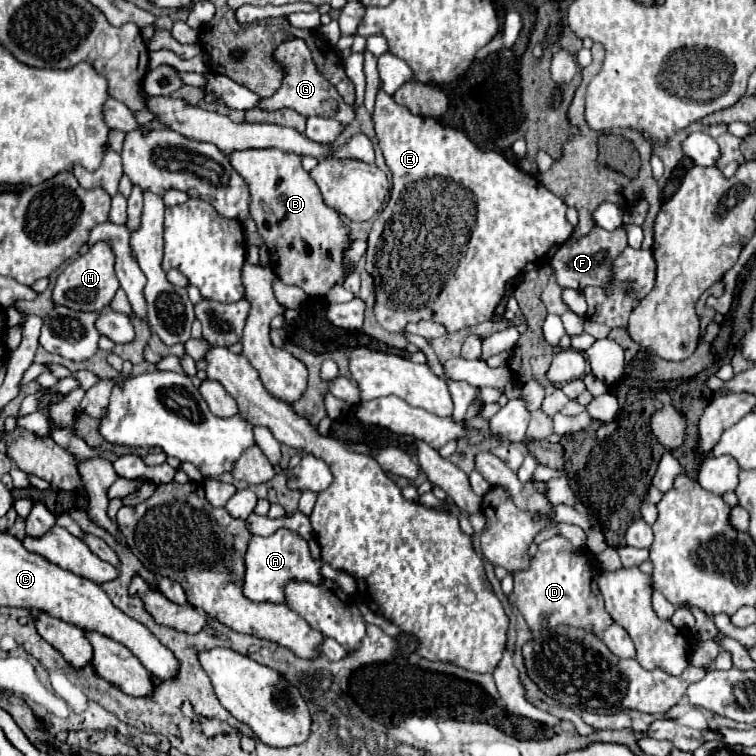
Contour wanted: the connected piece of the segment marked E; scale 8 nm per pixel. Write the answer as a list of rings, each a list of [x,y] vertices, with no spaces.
[[[383,89],[377,91],[373,123],[375,123],[375,133],[377,133],[377,139],[379,139],[379,147],[383,151],[383,157],[387,161],[389,171],[393,173],[393,189],[391,189],[389,205],[377,215],[377,219],[373,223],[373,229],[369,233],[369,249],[379,251],[379,253],[365,253],[365,259],[367,259],[365,269],[373,275],[375,285],[377,285],[377,305],[375,305],[377,321],[387,331],[405,331],[407,323],[427,319],[427,321],[441,323],[449,333],[453,333],[453,331],[459,331],[459,329],[465,329],[465,327],[471,327],[475,323],[491,319],[495,307],[499,305],[499,301],[505,295],[505,283],[509,279],[525,273],[525,271],[547,265],[549,259],[555,255],[555,251],[571,237],[573,225],[565,219],[565,213],[567,213],[565,201],[559,199],[557,195],[553,195],[549,189],[545,189],[533,175],[529,175],[529,173],[521,171],[519,167],[511,165],[500,152],[494,150],[482,151],[467,137],[465,131],[443,127],[433,117],[413,115],[407,107],[393,103],[393,99]]]

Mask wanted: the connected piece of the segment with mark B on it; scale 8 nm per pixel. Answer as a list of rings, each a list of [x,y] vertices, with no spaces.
[[[245,149],[229,153],[233,169],[245,179],[251,193],[251,219],[257,223],[259,235],[265,239],[271,253],[271,269],[275,275],[287,283],[301,287],[307,295],[325,295],[343,275],[341,275],[341,251],[349,243],[349,233],[339,219],[339,213],[327,207],[321,199],[317,183],[301,167],[297,153],[285,153],[281,149]]]

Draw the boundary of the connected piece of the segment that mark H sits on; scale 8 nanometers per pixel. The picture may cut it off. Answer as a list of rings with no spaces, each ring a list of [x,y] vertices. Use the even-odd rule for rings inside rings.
[[[99,241],[93,247],[89,247],[85,255],[77,257],[73,263],[65,267],[53,289],[53,299],[55,305],[65,305],[77,311],[101,311],[109,307],[117,289],[119,289],[119,281],[115,275],[115,253],[109,247],[109,243]]]

